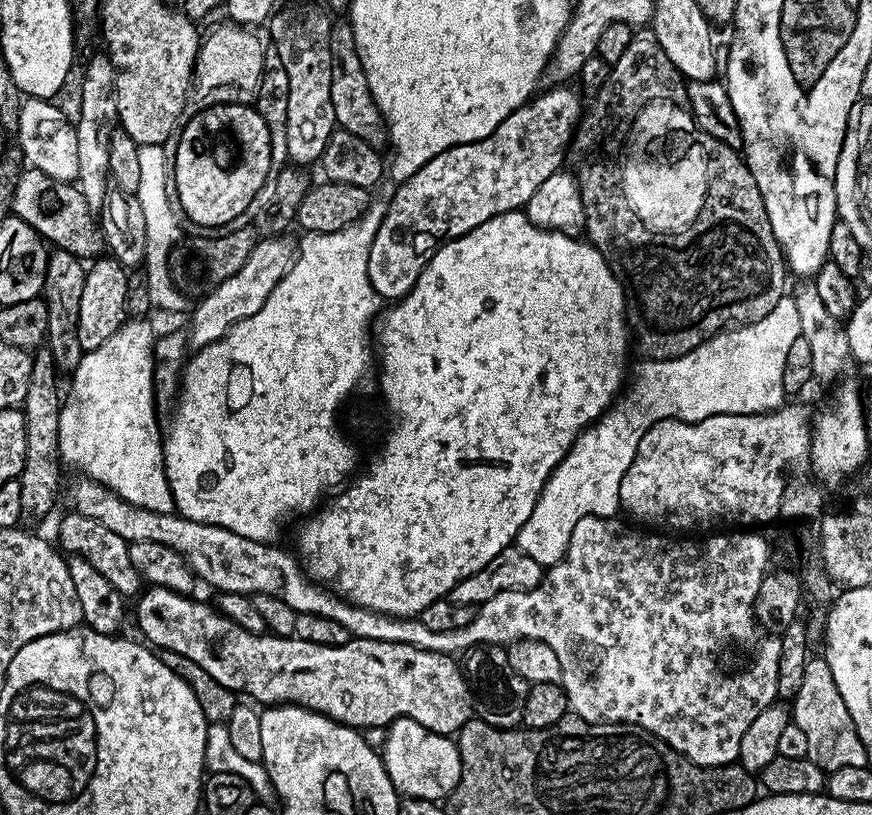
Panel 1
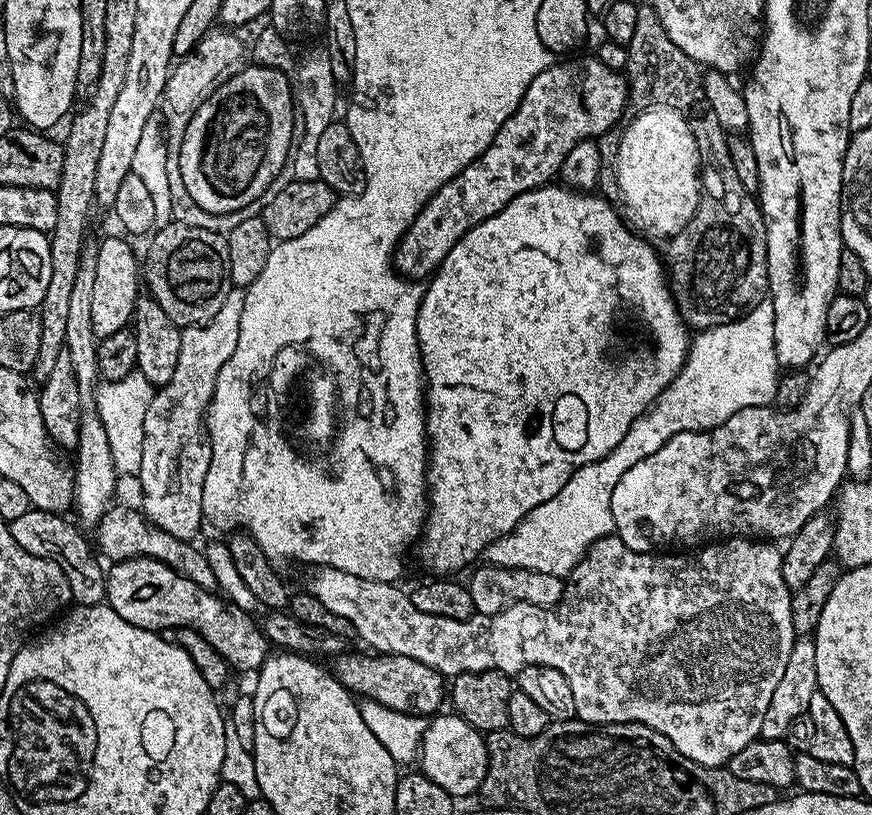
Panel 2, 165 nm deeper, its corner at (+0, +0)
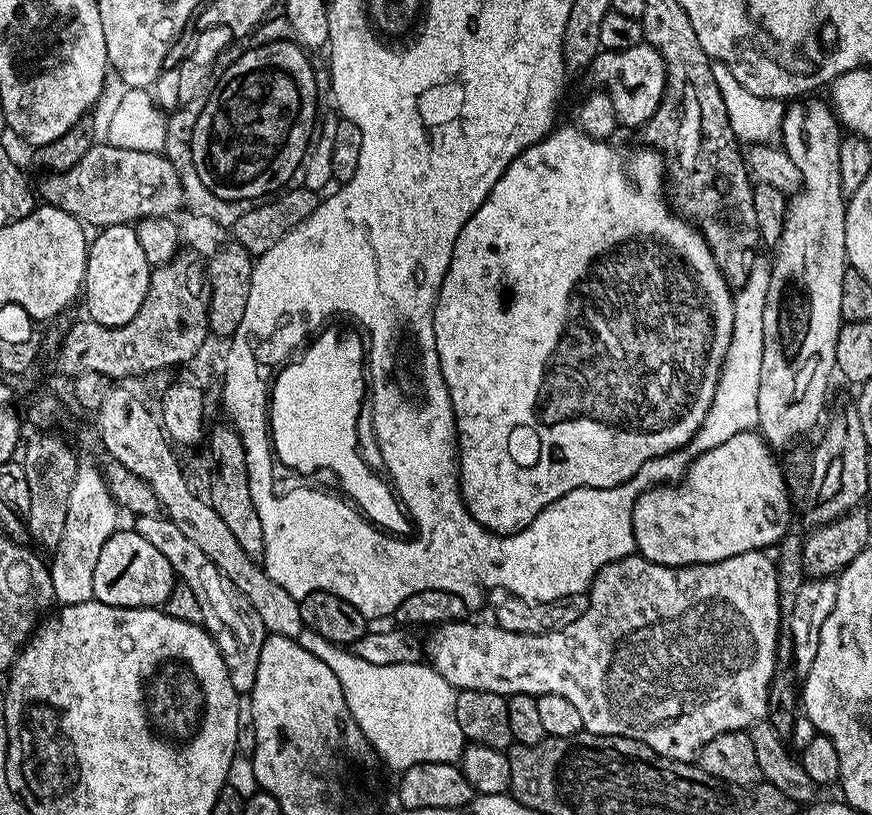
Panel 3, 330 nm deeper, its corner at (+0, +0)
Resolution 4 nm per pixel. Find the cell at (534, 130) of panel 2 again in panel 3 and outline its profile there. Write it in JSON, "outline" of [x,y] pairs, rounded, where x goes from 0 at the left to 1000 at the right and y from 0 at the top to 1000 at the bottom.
{"outline":[[[737,52],[718,61],[696,64],[688,61],[677,80],[677,90],[687,107],[704,125],[706,146],[712,153],[733,158],[755,135],[764,106],[764,81],[759,66]]]}

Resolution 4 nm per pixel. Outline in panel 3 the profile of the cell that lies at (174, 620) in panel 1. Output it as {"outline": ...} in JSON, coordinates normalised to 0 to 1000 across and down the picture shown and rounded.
{"outline":[[[134,650],[125,660],[112,683],[108,701],[108,735],[122,744],[136,746],[183,746],[195,724],[204,714],[202,701],[183,676],[177,675],[163,655],[154,650]]]}

